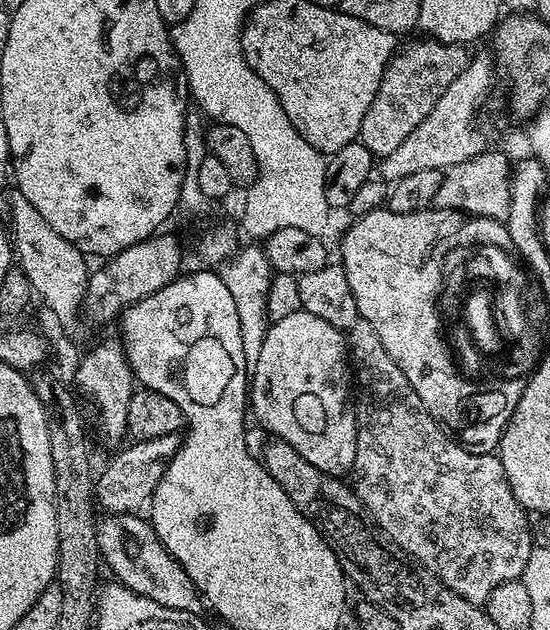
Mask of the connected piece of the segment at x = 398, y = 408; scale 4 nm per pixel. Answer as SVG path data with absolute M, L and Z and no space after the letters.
M359 319L352 322L348 329L348 356L352 361L352 376L356 381L356 415L358 418L358 433L356 434L356 458L352 469L352 487L354 493L360 498L360 502L368 510L370 519L381 528L382 533L387 536L400 550L408 553L412 559L423 564L440 582L444 582L446 587L451 588L456 594L463 596L468 602L482 606L496 590L506 580L519 579L524 570L524 566L530 557L532 541L530 541L530 520L526 509L516 502L516 494L512 494L512 486L508 486L508 478L504 474L504 466L498 461L497 455L486 450L471 450L463 446L447 429L443 428L437 420L431 416L430 411L420 402L420 394L412 390L412 382L404 378L404 370L392 362L392 354L384 350L384 342L380 342L380 334L372 326L372 322Z

